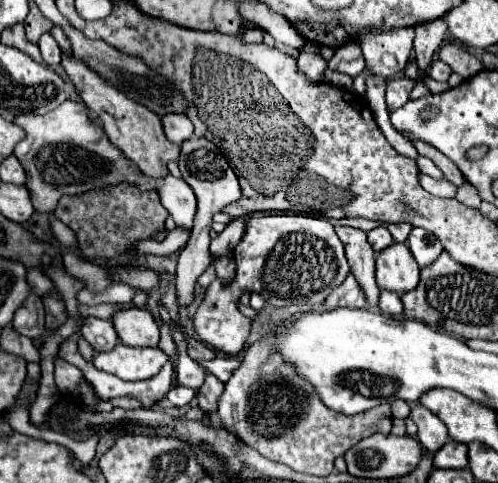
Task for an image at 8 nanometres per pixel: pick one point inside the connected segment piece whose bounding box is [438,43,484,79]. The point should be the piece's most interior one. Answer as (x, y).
(462, 62)

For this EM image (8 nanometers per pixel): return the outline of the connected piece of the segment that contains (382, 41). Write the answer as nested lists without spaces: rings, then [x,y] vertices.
[[[394,29],[388,33],[366,33],[360,37],[366,67],[372,75],[390,79],[398,71],[404,71],[412,53],[414,29]]]

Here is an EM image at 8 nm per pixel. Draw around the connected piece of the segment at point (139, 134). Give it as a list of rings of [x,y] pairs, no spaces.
[[[62,55],[62,67],[68,73],[70,81],[74,83],[80,99],[86,103],[90,111],[96,113],[96,117],[100,119],[104,127],[104,133],[124,153],[124,157],[130,159],[136,167],[140,167],[140,171],[148,177],[154,177],[154,179],[168,177],[170,171],[166,165],[168,161],[178,161],[180,145],[172,145],[166,139],[160,117],[152,113],[150,109],[144,109],[144,105],[136,105],[134,101],[128,101],[128,97],[124,97],[122,93],[116,93],[116,89],[112,89],[110,85],[104,85],[104,81],[100,81],[100,77],[96,77],[94,73],[88,73],[88,69],[80,65],[80,61]]]

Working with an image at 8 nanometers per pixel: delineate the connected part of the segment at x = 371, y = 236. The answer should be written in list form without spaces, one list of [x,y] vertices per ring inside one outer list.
[[[384,225],[368,231],[368,243],[372,245],[372,249],[374,249],[376,253],[382,251],[382,249],[386,249],[388,245],[392,245],[392,241],[394,241],[394,239],[392,239],[390,231],[388,231]]]

